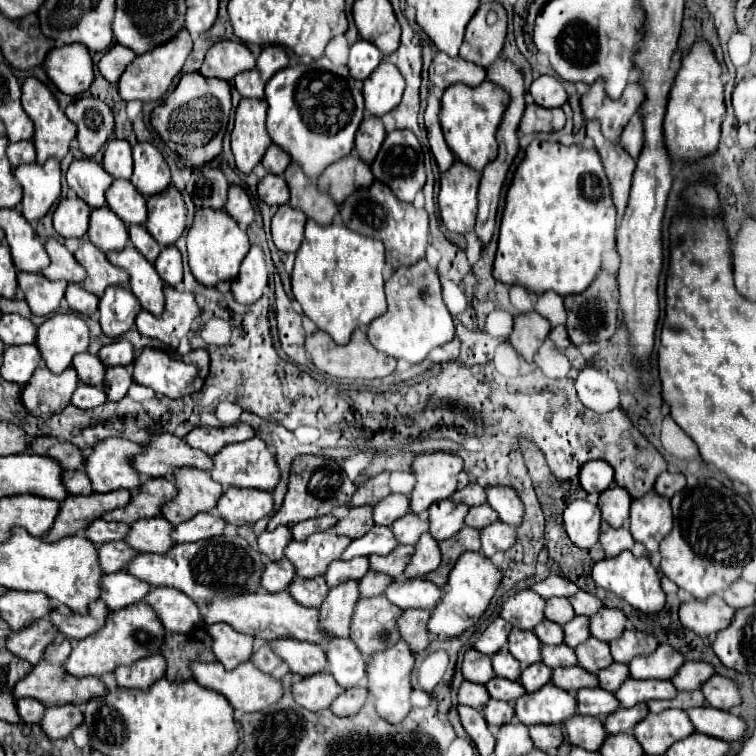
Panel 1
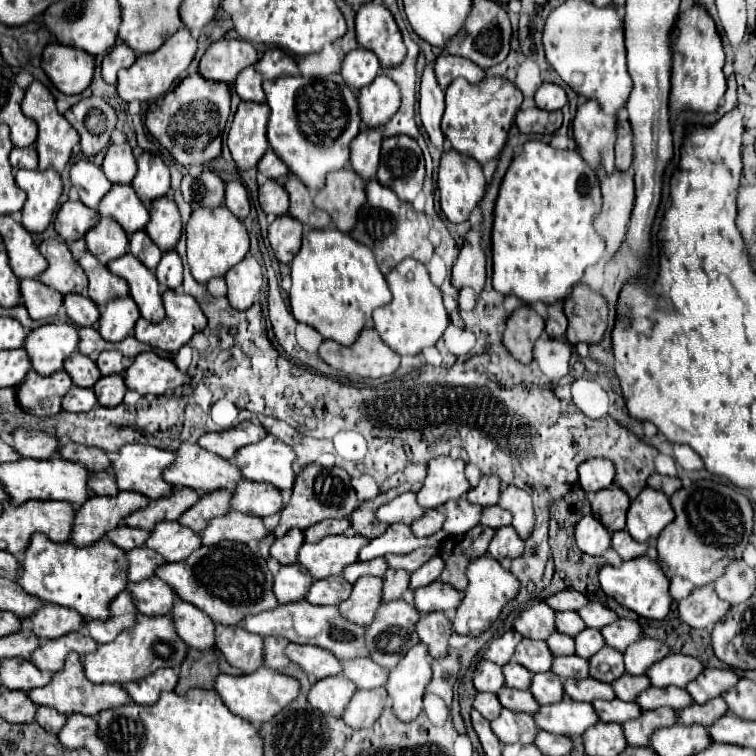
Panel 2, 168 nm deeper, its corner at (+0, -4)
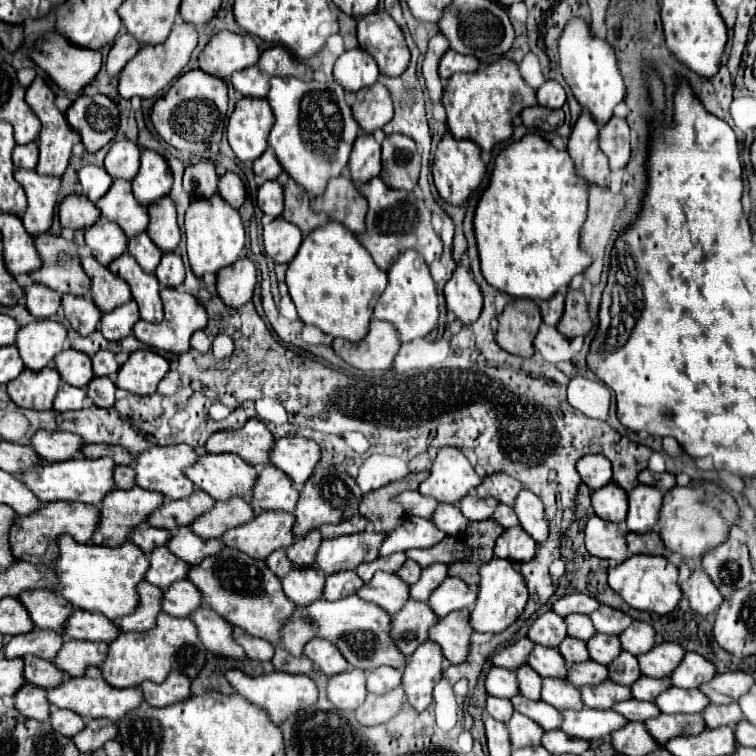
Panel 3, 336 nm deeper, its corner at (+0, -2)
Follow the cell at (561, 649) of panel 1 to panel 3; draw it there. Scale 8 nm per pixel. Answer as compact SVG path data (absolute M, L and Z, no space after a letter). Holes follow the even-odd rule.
M592 660L570 664L568 674L566 674L566 680L570 680L574 686L590 686L590 684L598 684L606 678L608 678L606 666L592 662Z

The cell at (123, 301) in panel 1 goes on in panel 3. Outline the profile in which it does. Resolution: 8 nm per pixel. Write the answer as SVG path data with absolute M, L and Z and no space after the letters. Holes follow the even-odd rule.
M134 300L118 306L110 314L102 316L100 332L104 334L106 340L122 340L132 332L132 326L140 320L138 316L138 306Z

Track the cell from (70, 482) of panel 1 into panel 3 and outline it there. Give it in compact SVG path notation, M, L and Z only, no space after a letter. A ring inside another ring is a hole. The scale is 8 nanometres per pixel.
M116 466L114 468L114 486L118 490L130 490L134 486L134 468L132 466Z

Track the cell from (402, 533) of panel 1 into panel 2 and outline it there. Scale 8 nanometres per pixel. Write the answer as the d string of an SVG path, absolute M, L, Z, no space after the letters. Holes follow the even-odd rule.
M434 508L434 510L428 510L420 520L412 522L412 532L416 536L430 536L430 534L436 534L438 530L442 530L442 524L444 524L442 510Z

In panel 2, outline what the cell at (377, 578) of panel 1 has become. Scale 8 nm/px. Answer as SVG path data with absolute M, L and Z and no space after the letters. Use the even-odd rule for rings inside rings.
M390 570L384 574L384 592L382 592L382 598L388 602L388 600L394 600L394 598L402 598L406 588L408 588L408 580L410 580L410 574L406 570Z

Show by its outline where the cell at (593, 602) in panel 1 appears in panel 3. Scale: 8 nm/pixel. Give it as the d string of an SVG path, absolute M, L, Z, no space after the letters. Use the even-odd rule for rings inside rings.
M600 604L598 610L590 614L590 620L592 620L596 632L604 632L604 634L620 634L632 622L632 618L628 614L616 610L616 608L604 606L604 604Z

